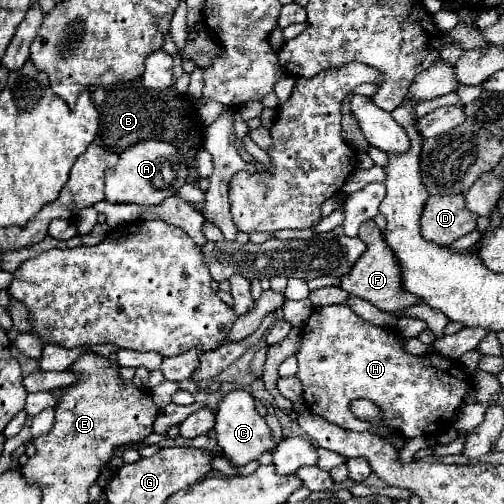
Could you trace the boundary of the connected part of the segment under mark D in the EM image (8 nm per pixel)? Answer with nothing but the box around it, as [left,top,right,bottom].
[422,197,478,247]

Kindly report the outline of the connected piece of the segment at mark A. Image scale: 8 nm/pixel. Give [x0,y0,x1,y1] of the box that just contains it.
[106,141,188,205]

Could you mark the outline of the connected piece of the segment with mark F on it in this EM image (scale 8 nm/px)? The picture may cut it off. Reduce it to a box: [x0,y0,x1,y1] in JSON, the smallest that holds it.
[340,219,418,315]

